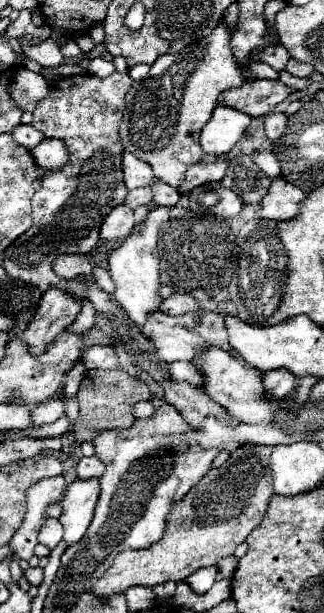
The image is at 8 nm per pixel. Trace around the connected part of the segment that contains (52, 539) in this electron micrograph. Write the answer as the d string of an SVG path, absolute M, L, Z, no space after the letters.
M48 518L40 529L37 539L40 543L49 545L49 549L53 549L63 537L63 529L61 523L56 518Z

